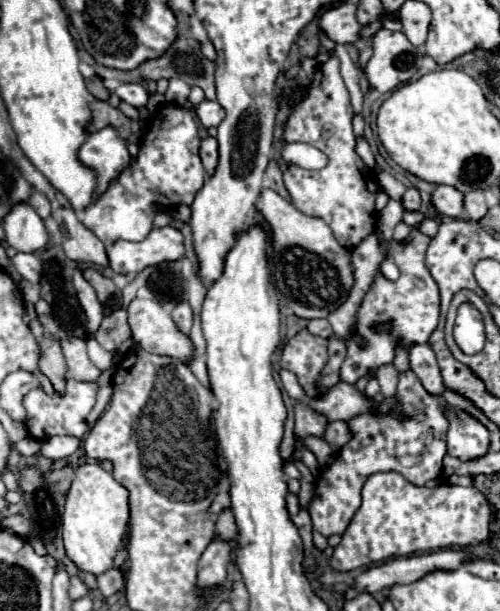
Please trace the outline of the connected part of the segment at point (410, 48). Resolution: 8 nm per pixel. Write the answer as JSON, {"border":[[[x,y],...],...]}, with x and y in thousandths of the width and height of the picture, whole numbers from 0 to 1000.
{"border":[[[756,47],[744,80],[748,87],[728,116],[748,146],[776,152],[832,123],[832,97],[840,83],[804,51]]]}

